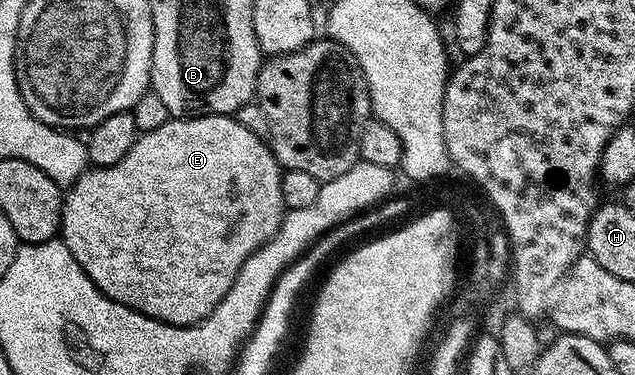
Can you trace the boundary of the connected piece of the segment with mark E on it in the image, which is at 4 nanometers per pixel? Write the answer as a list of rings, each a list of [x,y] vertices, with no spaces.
[[[203,114],[201,118],[175,118],[152,132],[138,134],[127,154],[116,164],[88,168],[71,184],[62,199],[60,237],[68,252],[76,256],[76,264],[84,268],[92,284],[96,284],[96,288],[116,304],[124,304],[146,318],[155,318],[173,326],[195,326],[214,311],[220,300],[224,300],[248,256],[259,250],[280,228],[284,213],[280,196],[281,179],[282,170],[269,145],[263,139],[252,136],[252,132],[248,132],[248,128],[244,128],[237,117]]]

